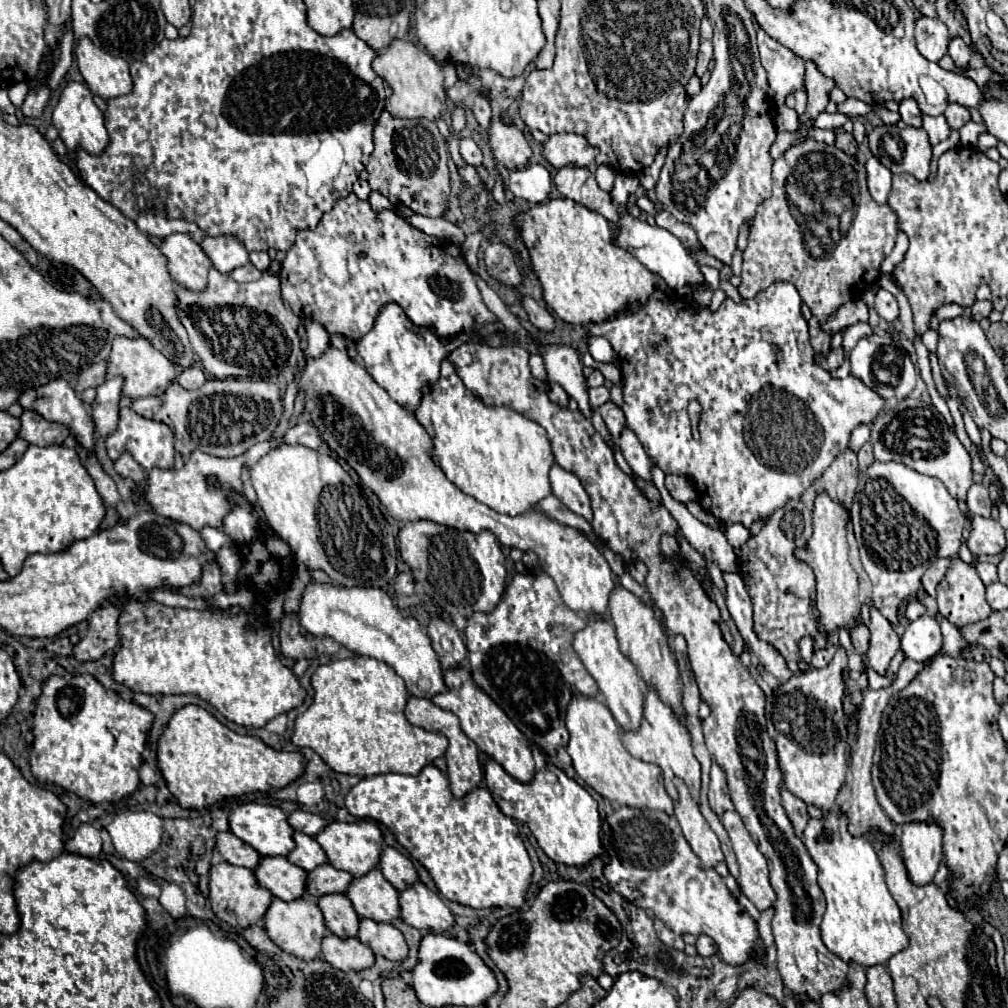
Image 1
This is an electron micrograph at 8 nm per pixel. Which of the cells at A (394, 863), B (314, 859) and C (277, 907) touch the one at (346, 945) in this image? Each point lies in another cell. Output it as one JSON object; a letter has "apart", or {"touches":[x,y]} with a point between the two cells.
{"A":"apart","B":"apart","C":{"touches":[321,944]}}

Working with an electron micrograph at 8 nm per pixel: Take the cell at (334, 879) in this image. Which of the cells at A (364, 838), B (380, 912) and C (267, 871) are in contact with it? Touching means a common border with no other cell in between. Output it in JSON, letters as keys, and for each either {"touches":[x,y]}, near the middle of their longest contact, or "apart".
{"A":{"touches":[341,869]},"B":{"touches":[347,886]},"C":{"touches":[305,884]}}

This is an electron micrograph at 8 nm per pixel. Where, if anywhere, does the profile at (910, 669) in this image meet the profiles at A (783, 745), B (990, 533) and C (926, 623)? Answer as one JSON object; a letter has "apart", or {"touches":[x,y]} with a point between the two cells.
{"A":{"touches":[849,758]},"B":"apart","C":{"touches":[918,661]}}

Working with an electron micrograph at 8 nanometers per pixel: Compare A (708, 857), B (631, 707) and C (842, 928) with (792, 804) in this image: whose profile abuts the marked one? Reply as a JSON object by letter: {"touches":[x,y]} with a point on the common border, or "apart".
{"A":"apart","B":"apart","C":{"touches":[804,827]}}

